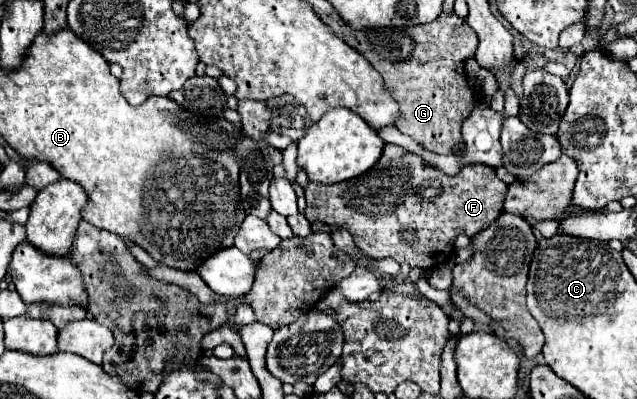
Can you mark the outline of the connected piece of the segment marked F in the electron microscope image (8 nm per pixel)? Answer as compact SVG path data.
M386 145L384 147L384 155L378 159L378 163L372 167L372 169L368 169L366 173L362 173L362 175L358 175L358 177L354 177L354 179L348 179L348 181L342 181L342 183L336 183L336 185L322 185L322 183L308 183L306 187L304 187L304 195L306 195L306 219L310 219L310 221L322 221L322 223L326 223L326 225L330 225L330 227L336 227L336 229L346 229L352 237L354 237L354 243L368 255L368 257L372 257L372 259L386 259L386 257L390 257L390 259L394 259L394 261L398 261L398 263L408 263L410 267L420 267L420 269L432 269L432 265L436 265L436 255L440 253L440 261L446 261L448 257L442 257L442 255L448 255L448 253L452 253L452 243L454 243L454 239L456 239L456 235L468 235L468 237L472 237L472 235L476 235L478 231L482 231L484 227L488 227L492 221L496 221L500 215L502 215L502 211L504 211L504 197L506 197L506 189L508 189L508 185L504 183L504 181L500 181L498 177L496 177L496 173L494 173L494 169L492 167L488 167L488 165L466 165L456 177L448 177L448 175L444 175L444 173L440 173L438 169L432 169L432 167L428 167L418 155L414 155L414 153L408 153L408 151L404 151L402 147L398 147L398 145Z

